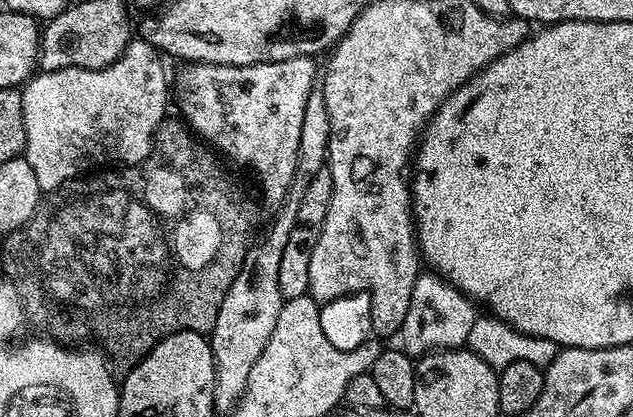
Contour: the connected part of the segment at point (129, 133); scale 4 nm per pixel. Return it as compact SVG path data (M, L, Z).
M133 38L110 66L40 72L23 85L22 118L26 118L23 157L34 166L41 190L51 194L69 180L101 166L141 164L152 153L152 139L160 123L166 119L167 112L164 111L168 108L168 100L170 104L170 76L164 73L163 62L160 49L149 40Z

